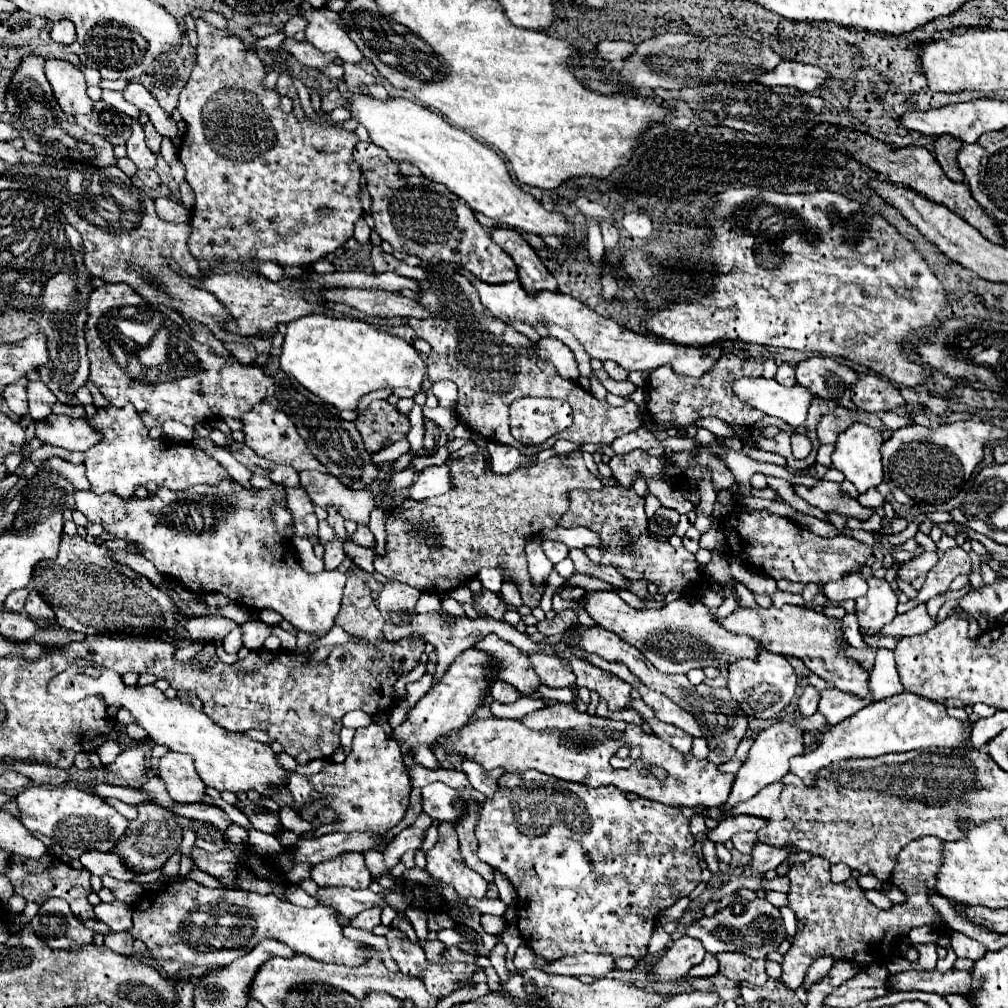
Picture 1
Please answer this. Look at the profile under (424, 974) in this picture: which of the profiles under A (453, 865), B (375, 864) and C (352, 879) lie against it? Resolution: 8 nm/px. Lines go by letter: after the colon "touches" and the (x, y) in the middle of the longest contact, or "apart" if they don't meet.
A: apart
B: apart
C: apart

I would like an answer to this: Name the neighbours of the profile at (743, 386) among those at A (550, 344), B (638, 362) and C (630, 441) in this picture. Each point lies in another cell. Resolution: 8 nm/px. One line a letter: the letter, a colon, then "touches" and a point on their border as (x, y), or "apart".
A: apart
B: apart
C: apart

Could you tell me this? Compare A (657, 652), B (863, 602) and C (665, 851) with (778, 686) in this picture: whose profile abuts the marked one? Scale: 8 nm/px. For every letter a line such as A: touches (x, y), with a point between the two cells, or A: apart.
A: touches (746, 658)
B: apart
C: apart

